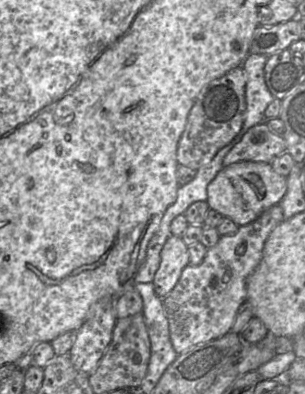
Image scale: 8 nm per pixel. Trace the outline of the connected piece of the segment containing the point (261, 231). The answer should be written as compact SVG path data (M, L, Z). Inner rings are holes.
M273 205L255 221L239 226L234 235L220 236L217 244L207 249L199 265L188 264L183 269L175 287L162 299L170 340L178 355L194 345L220 338L231 331L238 308L246 301L246 280L259 265L268 236L282 221L281 206ZM240 244L246 246L242 255L236 253Z

